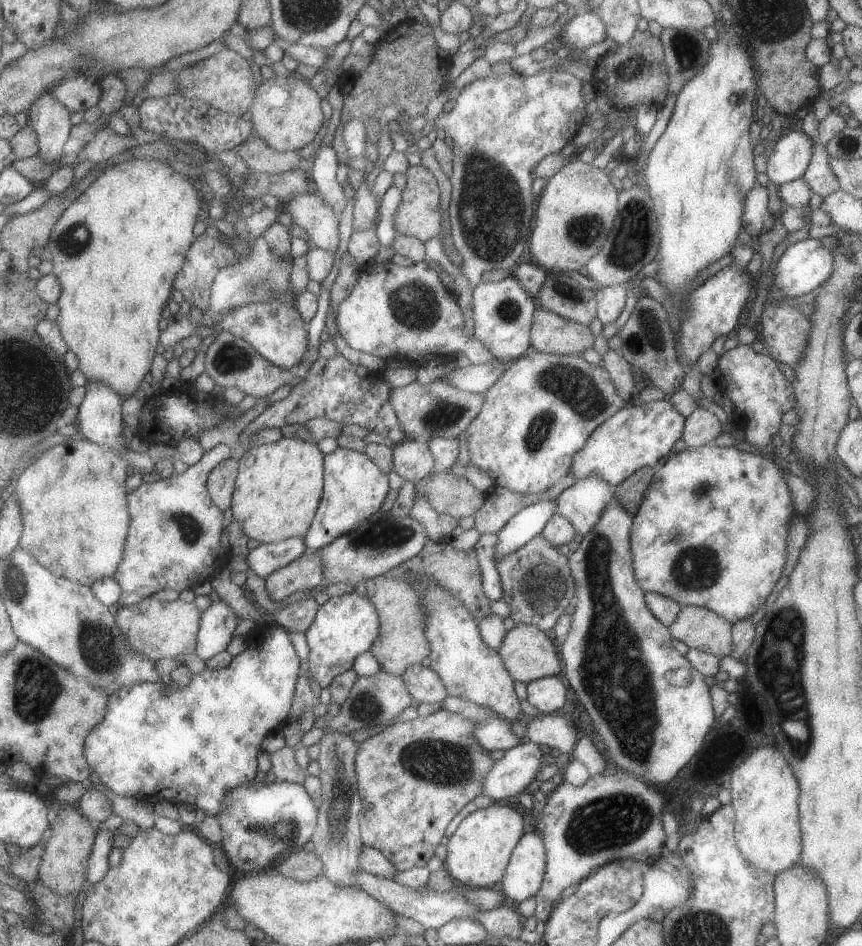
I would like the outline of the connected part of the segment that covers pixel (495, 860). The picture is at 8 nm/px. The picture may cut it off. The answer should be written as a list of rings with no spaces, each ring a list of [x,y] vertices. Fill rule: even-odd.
[[[495,803],[466,816],[449,837],[444,866],[457,885],[463,888],[498,887],[512,851],[524,834],[524,818],[518,810]]]

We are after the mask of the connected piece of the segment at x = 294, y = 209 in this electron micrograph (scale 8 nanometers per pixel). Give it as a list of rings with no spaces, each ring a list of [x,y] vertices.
[[[302,193],[290,198],[287,202],[287,212],[292,214],[293,221],[300,228],[304,228],[308,232],[310,239],[314,241],[317,247],[328,249],[335,254],[340,242],[340,238],[338,237],[338,226],[340,226],[340,222],[338,221],[339,215],[316,193]]]

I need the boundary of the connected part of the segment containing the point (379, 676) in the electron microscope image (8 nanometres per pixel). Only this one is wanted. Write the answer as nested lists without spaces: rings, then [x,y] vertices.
[[[382,670],[369,677],[358,677],[347,699],[343,702],[339,713],[327,721],[332,731],[348,735],[349,732],[361,728],[375,727],[398,716],[403,710],[415,705],[403,677]]]

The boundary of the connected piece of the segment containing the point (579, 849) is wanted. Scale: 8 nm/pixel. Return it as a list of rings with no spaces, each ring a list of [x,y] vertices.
[[[612,769],[599,775],[591,776],[588,782],[575,787],[563,783],[547,798],[544,811],[536,819],[534,832],[538,833],[546,847],[547,867],[540,890],[535,894],[535,916],[540,922],[547,922],[553,908],[560,902],[562,892],[568,886],[581,883],[592,872],[596,872],[605,864],[637,858],[649,863],[660,856],[661,846],[664,846],[667,836],[662,826],[662,812],[666,806],[666,798],[654,786],[648,786],[646,781],[628,771]]]

